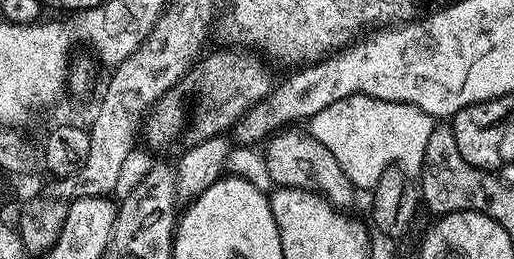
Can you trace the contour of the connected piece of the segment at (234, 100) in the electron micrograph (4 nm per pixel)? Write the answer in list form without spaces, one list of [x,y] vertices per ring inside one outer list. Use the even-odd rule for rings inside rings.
[[[225,47],[222,51],[213,51],[210,53],[202,54],[199,59],[197,59],[196,64],[190,68],[186,73],[183,80],[185,80],[185,87],[189,91],[195,91],[197,97],[201,99],[203,111],[203,125],[207,127],[207,133],[211,133],[211,137],[216,135],[225,135],[229,130],[236,128],[237,122],[241,120],[253,106],[258,103],[261,99],[266,99],[269,96],[270,91],[273,90],[275,86],[275,79],[269,76],[269,71],[265,68],[265,63],[260,59],[262,56],[258,54],[256,50],[248,49],[249,51],[244,51],[241,47]]]

